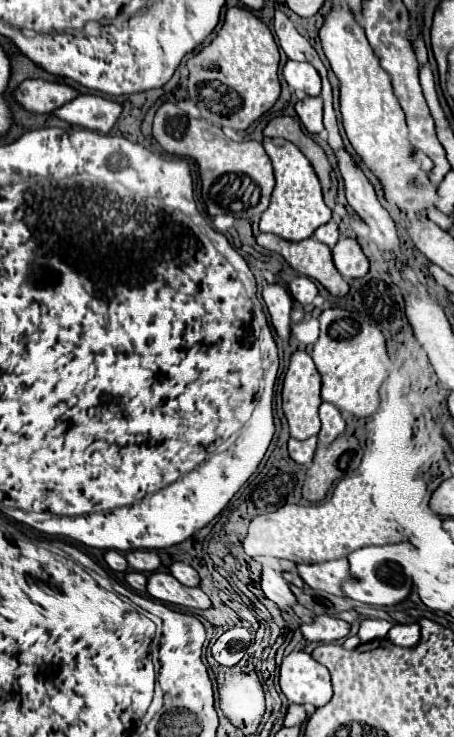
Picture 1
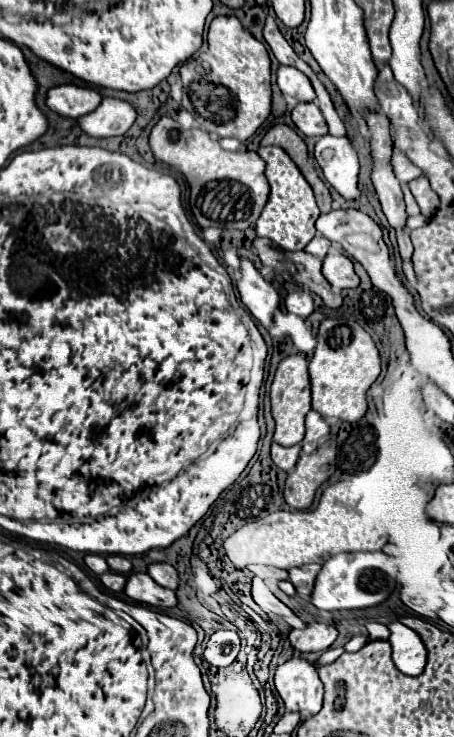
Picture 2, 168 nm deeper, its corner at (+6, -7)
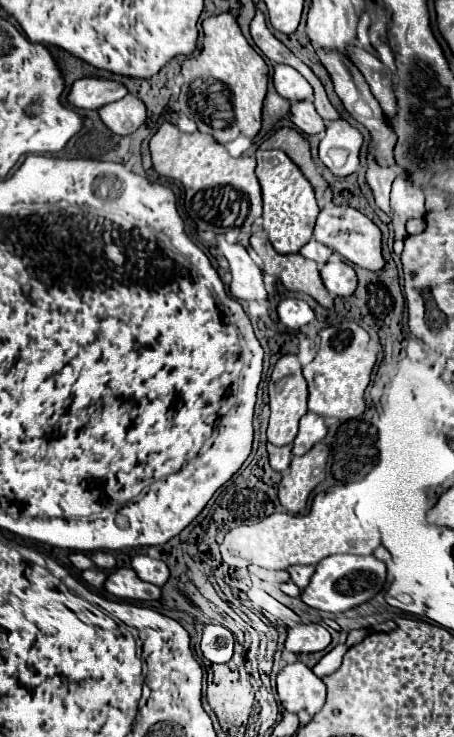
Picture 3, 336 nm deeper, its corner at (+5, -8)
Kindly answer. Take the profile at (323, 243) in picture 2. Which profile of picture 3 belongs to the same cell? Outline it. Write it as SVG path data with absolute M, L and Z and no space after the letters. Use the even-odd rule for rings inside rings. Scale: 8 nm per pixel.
M317 240L307 242L299 252L301 252L305 258L315 260L319 266L323 266L323 264L327 262L327 258L331 256L331 248L325 248L325 244L321 244L321 242L317 242Z

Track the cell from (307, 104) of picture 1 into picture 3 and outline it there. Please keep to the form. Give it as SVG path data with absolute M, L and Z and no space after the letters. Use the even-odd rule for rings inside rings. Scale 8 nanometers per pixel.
M301 100L301 102L293 102L291 106L291 120L293 124L307 136L311 134L319 134L323 132L327 126L325 126L325 120L317 114L315 106L311 100Z

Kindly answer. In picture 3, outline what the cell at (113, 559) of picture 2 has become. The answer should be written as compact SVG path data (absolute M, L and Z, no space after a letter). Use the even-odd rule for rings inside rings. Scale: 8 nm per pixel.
M93 552L91 558L93 558L95 566L101 570L113 570L117 566L117 560L109 552Z

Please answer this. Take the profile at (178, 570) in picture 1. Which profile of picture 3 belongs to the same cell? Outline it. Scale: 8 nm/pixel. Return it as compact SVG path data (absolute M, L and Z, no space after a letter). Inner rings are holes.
M135 556L131 560L131 568L137 572L137 576L141 576L141 580L151 582L155 586L165 586L165 582L169 580L167 564L149 556Z

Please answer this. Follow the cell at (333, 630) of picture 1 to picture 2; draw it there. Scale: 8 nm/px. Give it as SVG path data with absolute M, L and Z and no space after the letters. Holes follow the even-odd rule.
M308 623L304 629L292 629L288 641L296 651L326 651L338 637L336 627L326 623Z

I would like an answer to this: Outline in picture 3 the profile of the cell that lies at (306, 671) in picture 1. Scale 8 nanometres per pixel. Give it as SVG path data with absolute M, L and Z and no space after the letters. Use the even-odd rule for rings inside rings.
M303 662L287 664L277 674L277 692L283 708L293 714L307 710L313 716L325 704L325 684Z

